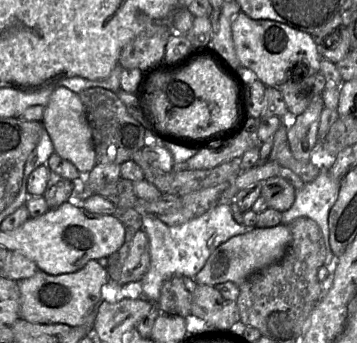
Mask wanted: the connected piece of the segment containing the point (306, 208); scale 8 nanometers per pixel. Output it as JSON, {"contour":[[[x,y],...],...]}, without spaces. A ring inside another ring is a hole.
{"contour":[[[321,171],[321,173],[309,183],[305,183],[302,188],[296,189],[295,201],[293,205],[282,213],[281,224],[287,225],[293,220],[299,217],[307,217],[316,222],[321,230],[326,253],[328,254],[329,262],[335,263],[335,257],[332,253],[329,239],[329,226],[328,226],[328,215],[331,207],[337,200],[340,187],[340,180],[333,178],[327,171]]]}

